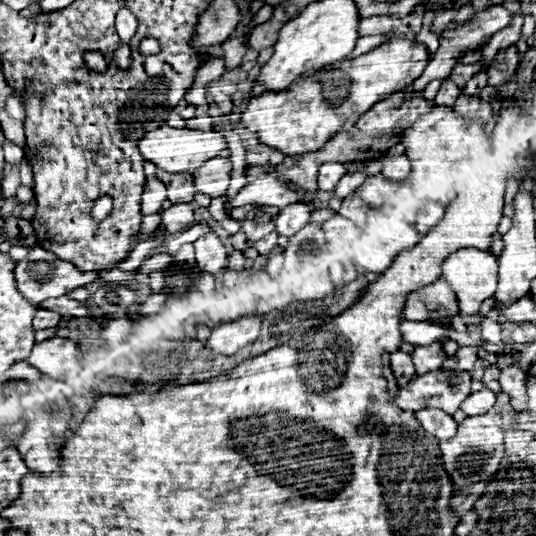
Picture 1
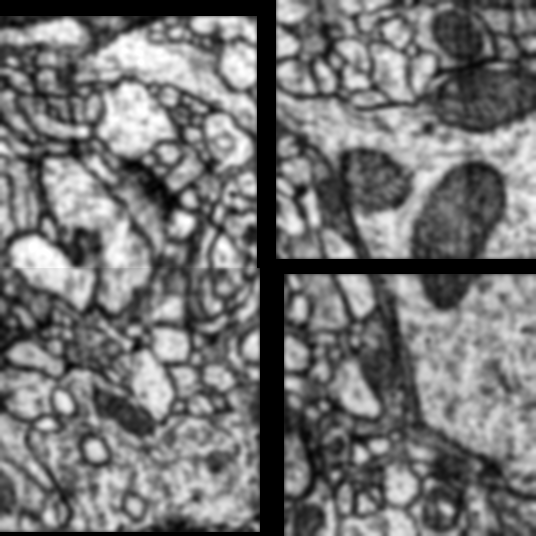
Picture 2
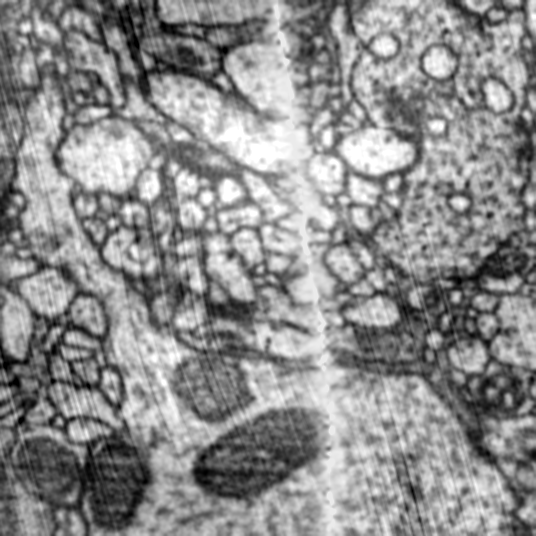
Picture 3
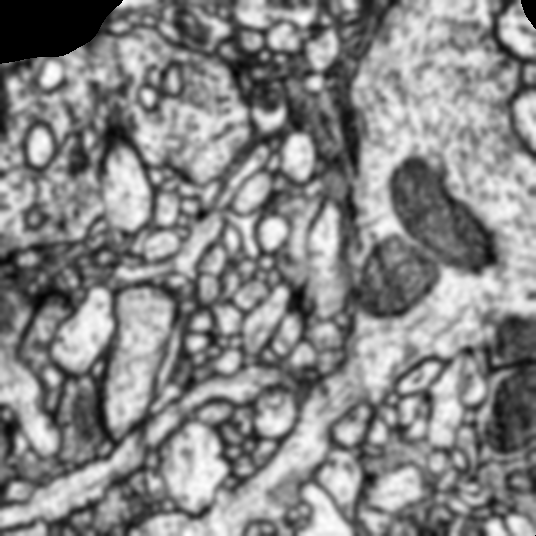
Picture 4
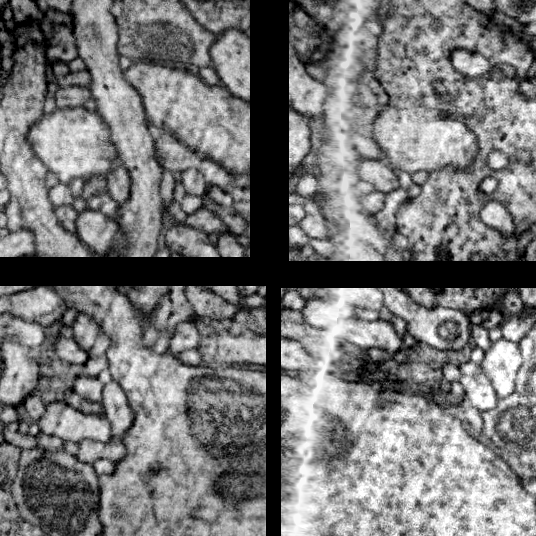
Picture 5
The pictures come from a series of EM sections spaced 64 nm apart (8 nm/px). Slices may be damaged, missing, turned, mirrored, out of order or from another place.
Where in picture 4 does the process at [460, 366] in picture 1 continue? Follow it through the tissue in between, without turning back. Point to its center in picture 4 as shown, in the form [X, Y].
[418, 428]

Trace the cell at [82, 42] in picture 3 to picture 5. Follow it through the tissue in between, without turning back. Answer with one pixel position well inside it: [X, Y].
[57, 27]

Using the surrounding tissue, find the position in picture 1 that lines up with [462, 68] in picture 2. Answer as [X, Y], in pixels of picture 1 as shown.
[437, 465]

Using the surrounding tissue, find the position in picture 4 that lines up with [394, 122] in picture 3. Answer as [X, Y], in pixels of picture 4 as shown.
[98, 188]

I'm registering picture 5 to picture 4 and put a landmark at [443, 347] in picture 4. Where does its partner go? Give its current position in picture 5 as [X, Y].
[134, 430]

